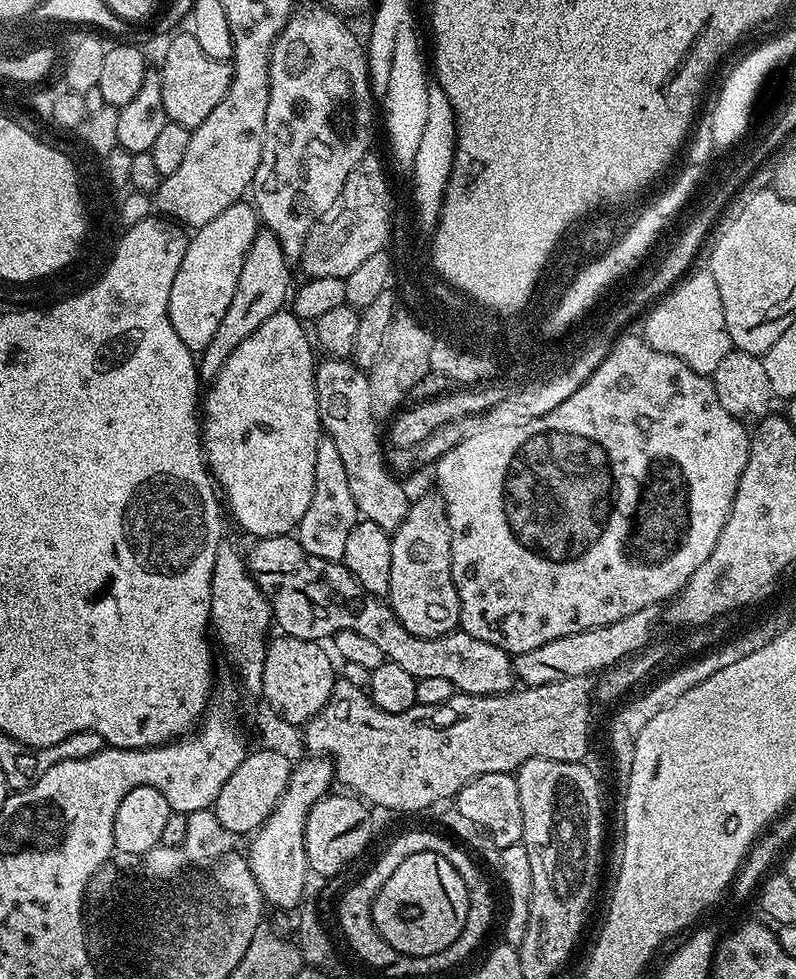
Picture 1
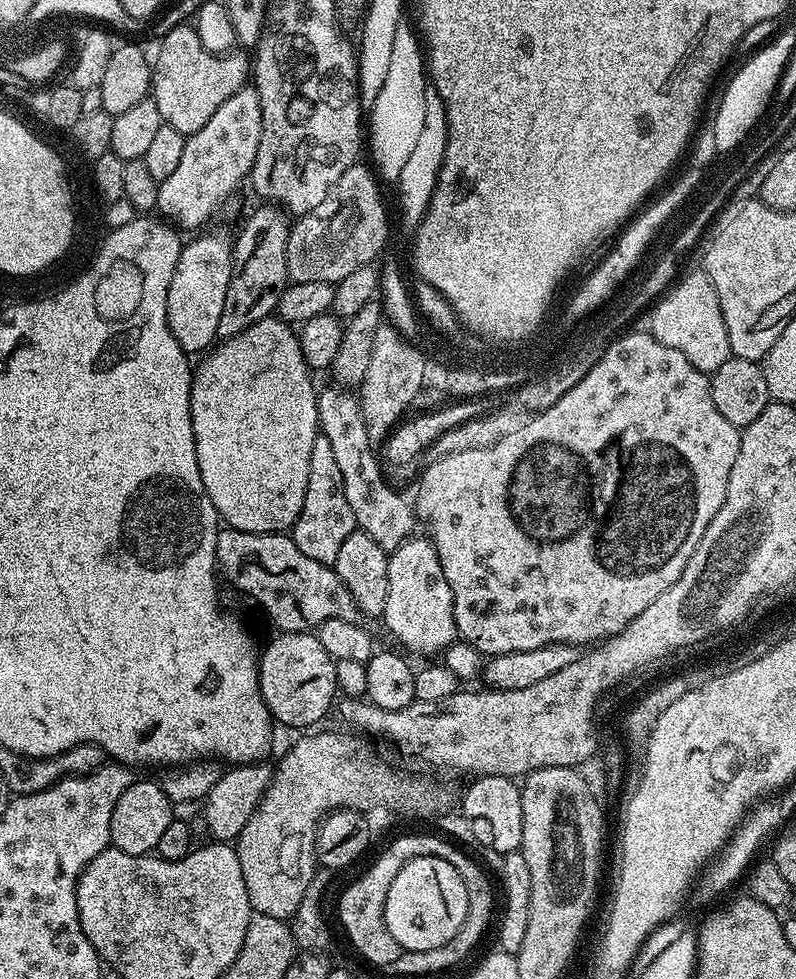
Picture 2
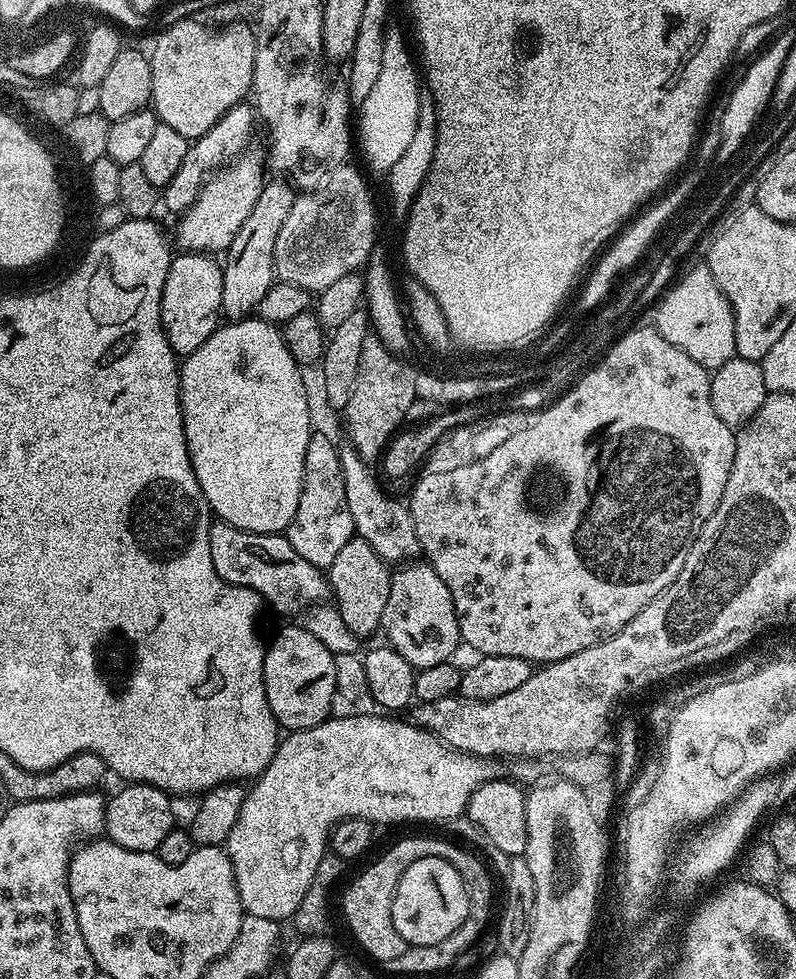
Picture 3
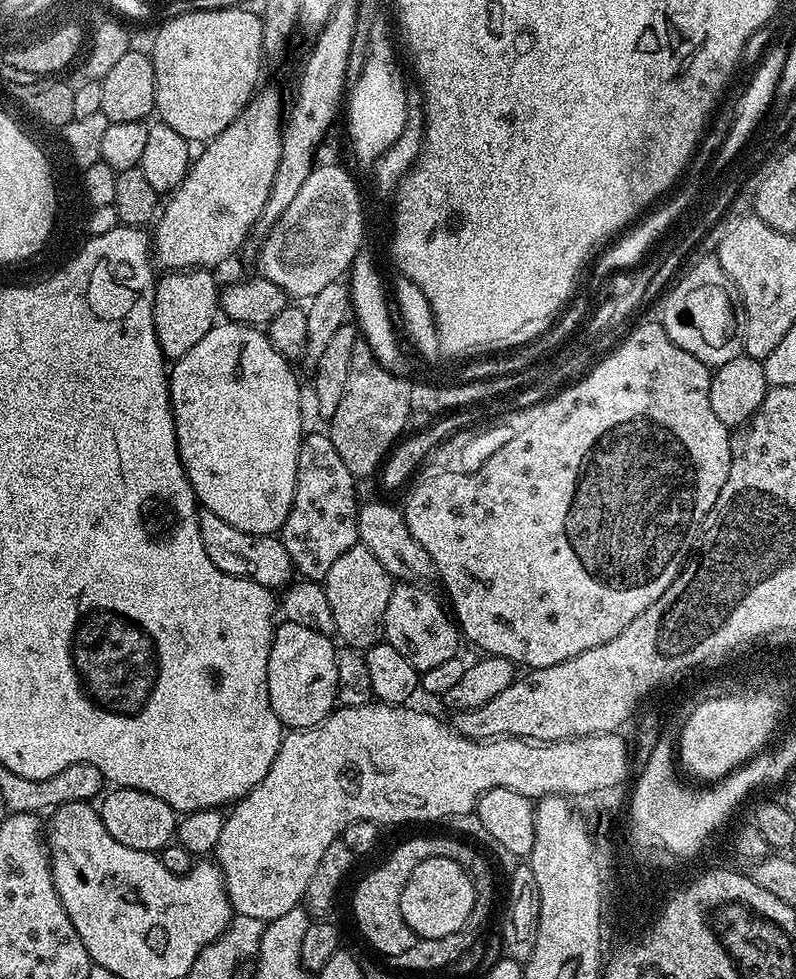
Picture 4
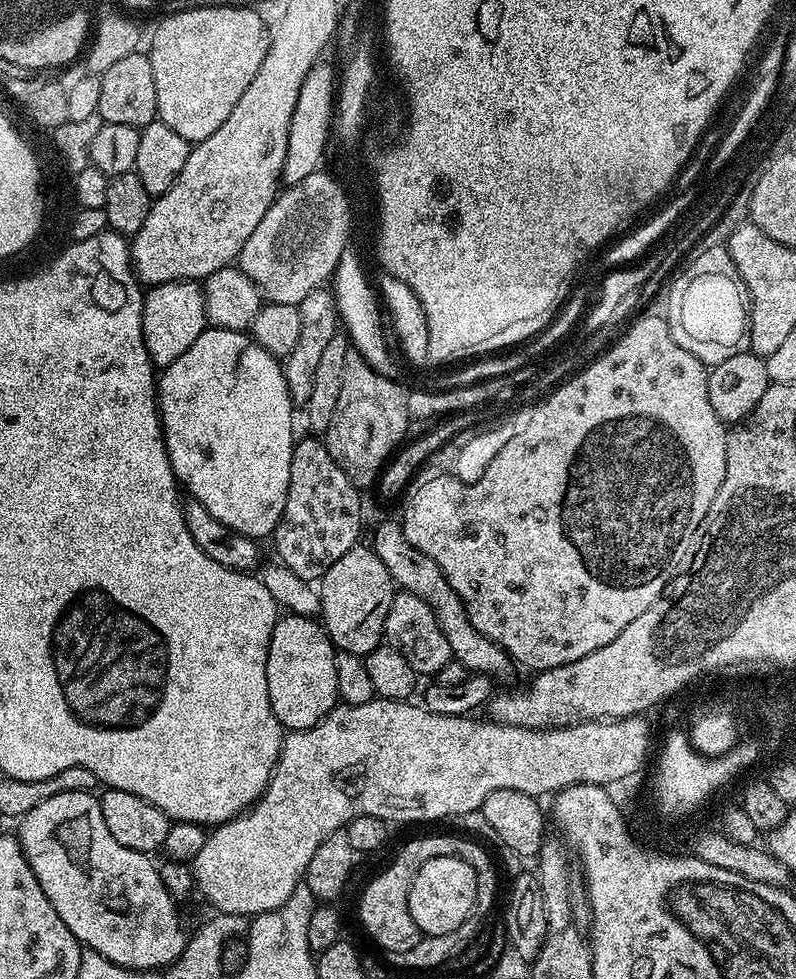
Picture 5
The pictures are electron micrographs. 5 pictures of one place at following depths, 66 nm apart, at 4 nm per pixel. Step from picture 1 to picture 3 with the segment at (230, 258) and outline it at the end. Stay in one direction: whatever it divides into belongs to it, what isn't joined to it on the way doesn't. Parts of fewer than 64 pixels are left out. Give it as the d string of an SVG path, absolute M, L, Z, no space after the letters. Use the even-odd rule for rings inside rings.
M189 252L173 255L172 265L166 274L166 286L162 286L162 306L160 307L160 325L170 342L172 351L183 358L194 354L210 334L214 334L222 320L222 278L224 269L215 255L207 252Z

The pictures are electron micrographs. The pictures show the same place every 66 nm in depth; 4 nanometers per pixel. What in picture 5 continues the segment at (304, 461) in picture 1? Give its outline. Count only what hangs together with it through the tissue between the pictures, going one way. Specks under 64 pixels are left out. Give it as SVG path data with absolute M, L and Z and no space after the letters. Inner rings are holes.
M208 326L202 334L198 334L198 338L190 345L190 350L186 350L186 354L174 358L174 362L170 362L170 366L159 373L156 402L160 405L160 425L164 427L164 445L168 451L170 466L174 470L177 481L182 485L183 491L191 499L202 502L202 506L206 506L206 510L210 510L210 514L214 514L214 518L218 518L218 522L222 522L230 530L253 538L271 537L276 531L286 506L286 494L290 486L290 458L294 443L294 435L292 436L294 405L290 398L290 390L286 386L281 361L271 352L267 352L258 341L252 339L247 331L235 332Z

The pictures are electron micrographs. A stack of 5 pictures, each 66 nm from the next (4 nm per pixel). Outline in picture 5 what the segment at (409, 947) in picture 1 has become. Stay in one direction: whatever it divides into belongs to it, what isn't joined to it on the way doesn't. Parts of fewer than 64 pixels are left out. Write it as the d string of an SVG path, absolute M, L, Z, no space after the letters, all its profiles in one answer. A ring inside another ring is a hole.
M439 856L423 861L413 871L406 916L417 933L450 934L450 930L458 930L466 922L475 901L476 875L470 865L457 856Z

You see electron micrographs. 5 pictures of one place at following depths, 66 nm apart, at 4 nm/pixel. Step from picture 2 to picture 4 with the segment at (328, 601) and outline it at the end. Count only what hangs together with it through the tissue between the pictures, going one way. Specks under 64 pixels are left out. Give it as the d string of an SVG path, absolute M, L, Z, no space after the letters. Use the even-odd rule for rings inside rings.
M203 507L199 509L199 514L202 542L214 562L214 566L218 566L218 570L231 576L253 580L262 587L273 590L283 589L293 579L292 559L279 535L246 534L226 522L222 522L222 518L218 518L218 514Z

